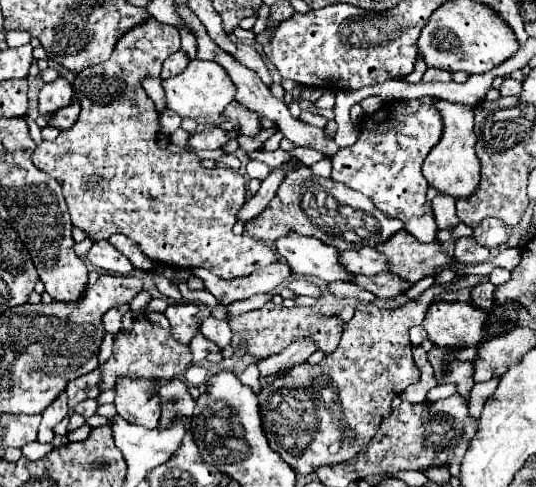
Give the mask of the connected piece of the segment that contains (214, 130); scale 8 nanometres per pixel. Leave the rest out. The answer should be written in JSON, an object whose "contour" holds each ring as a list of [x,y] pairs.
{"contour":[[[201,127],[199,133],[191,133],[189,135],[189,145],[193,149],[219,149],[223,143],[227,143],[229,139],[235,139],[237,133],[235,131],[223,131],[219,127]]]}

